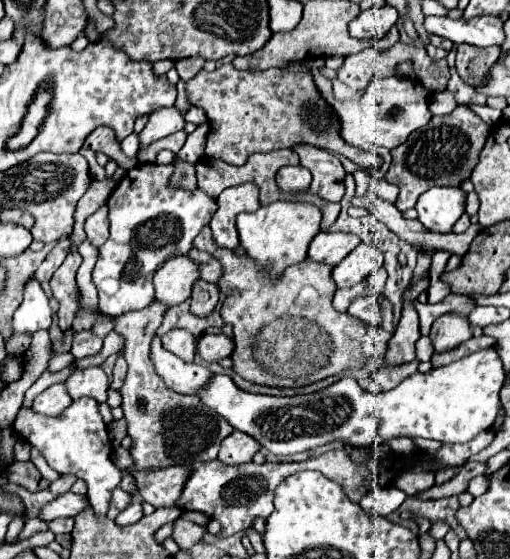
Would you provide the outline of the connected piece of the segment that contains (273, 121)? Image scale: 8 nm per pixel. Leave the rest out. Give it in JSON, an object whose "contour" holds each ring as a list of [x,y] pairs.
{"contour":[[[305,60],[287,70],[269,68],[265,72],[241,72],[231,64],[225,64],[215,72],[201,70],[193,80],[185,82],[185,92],[191,106],[199,106],[207,112],[211,130],[207,134],[205,156],[209,158],[219,158],[227,164],[241,166],[255,152],[311,144],[345,156],[359,164],[359,168],[371,172],[381,168],[381,156],[349,146],[341,138],[341,122],[335,110],[321,98]]]}

